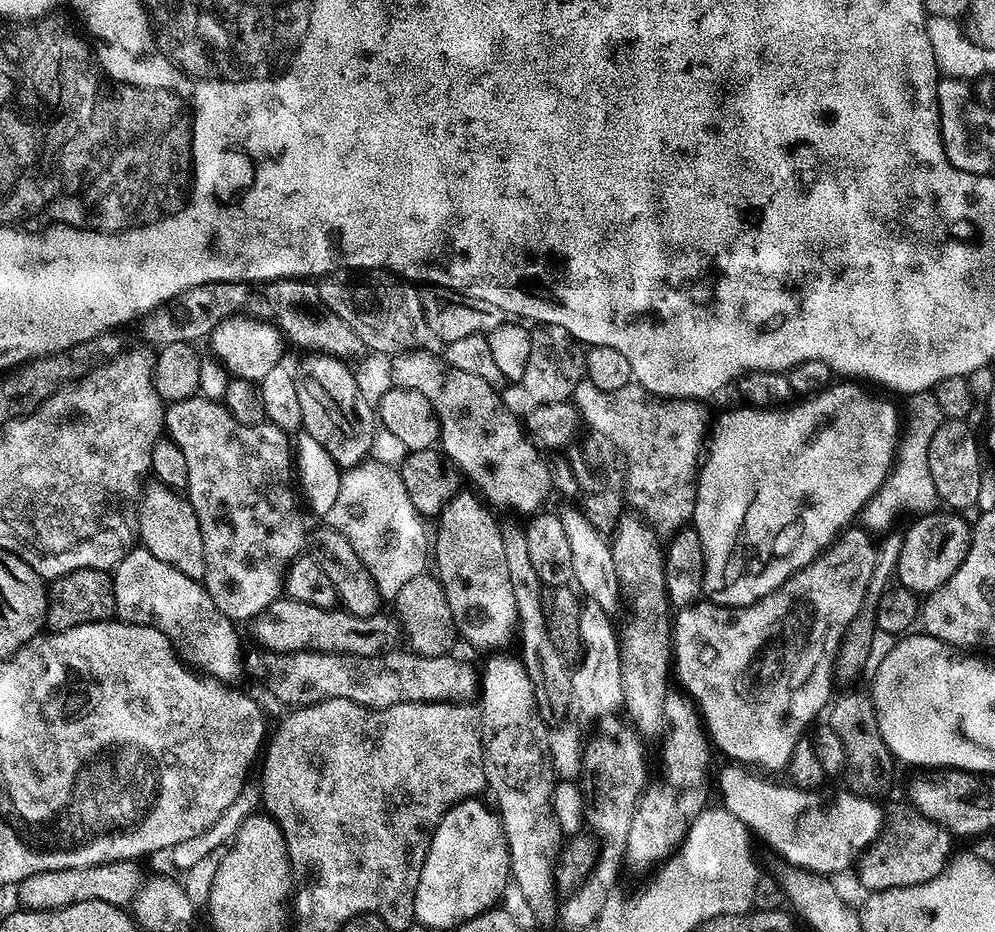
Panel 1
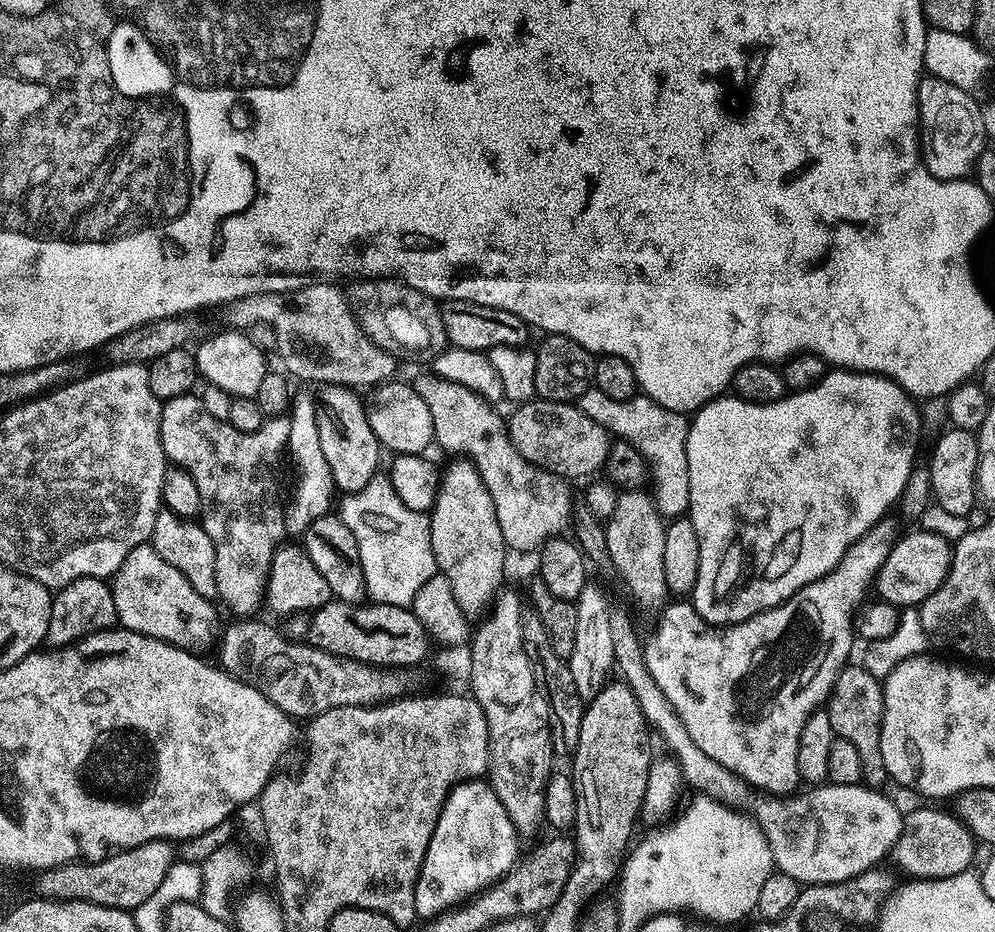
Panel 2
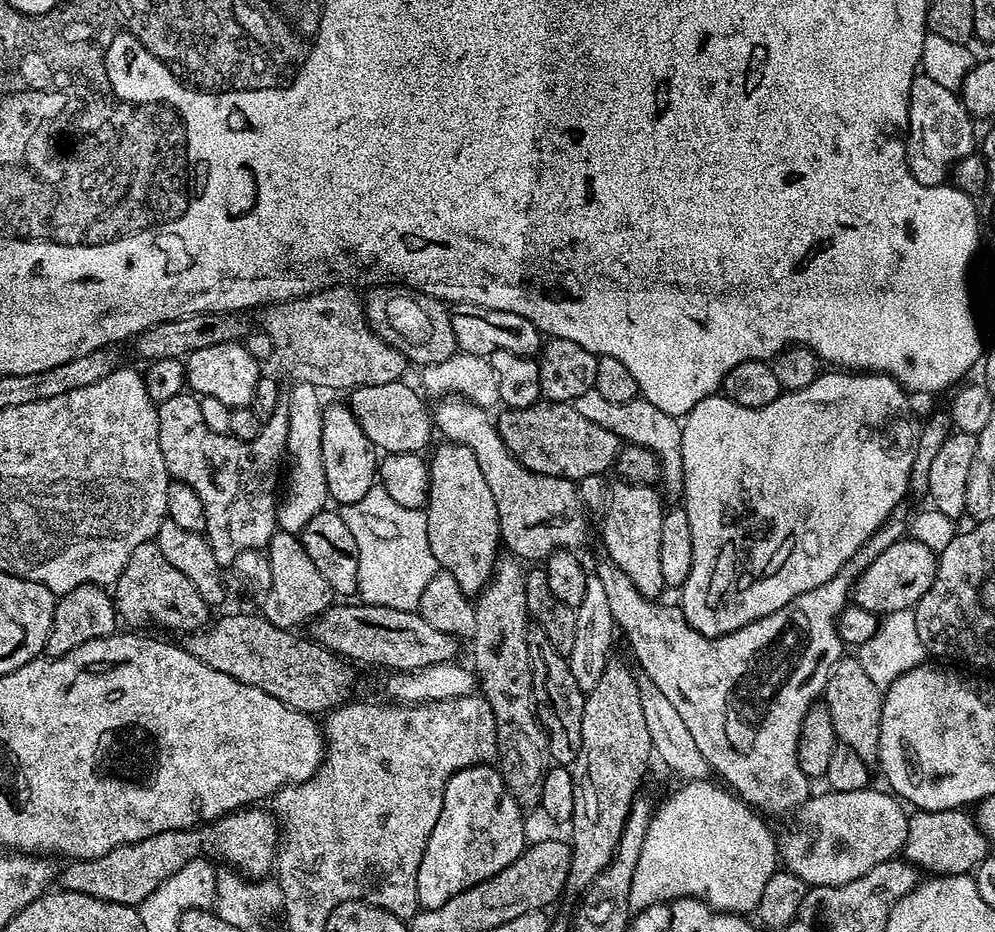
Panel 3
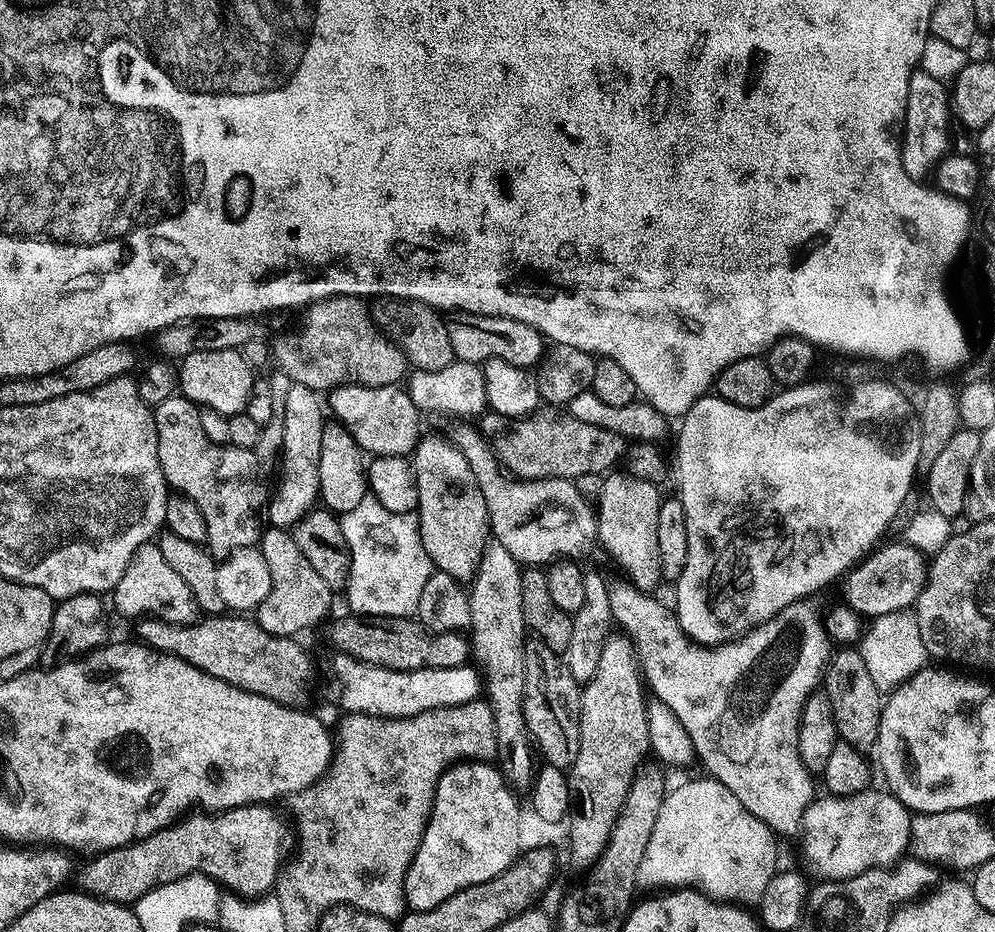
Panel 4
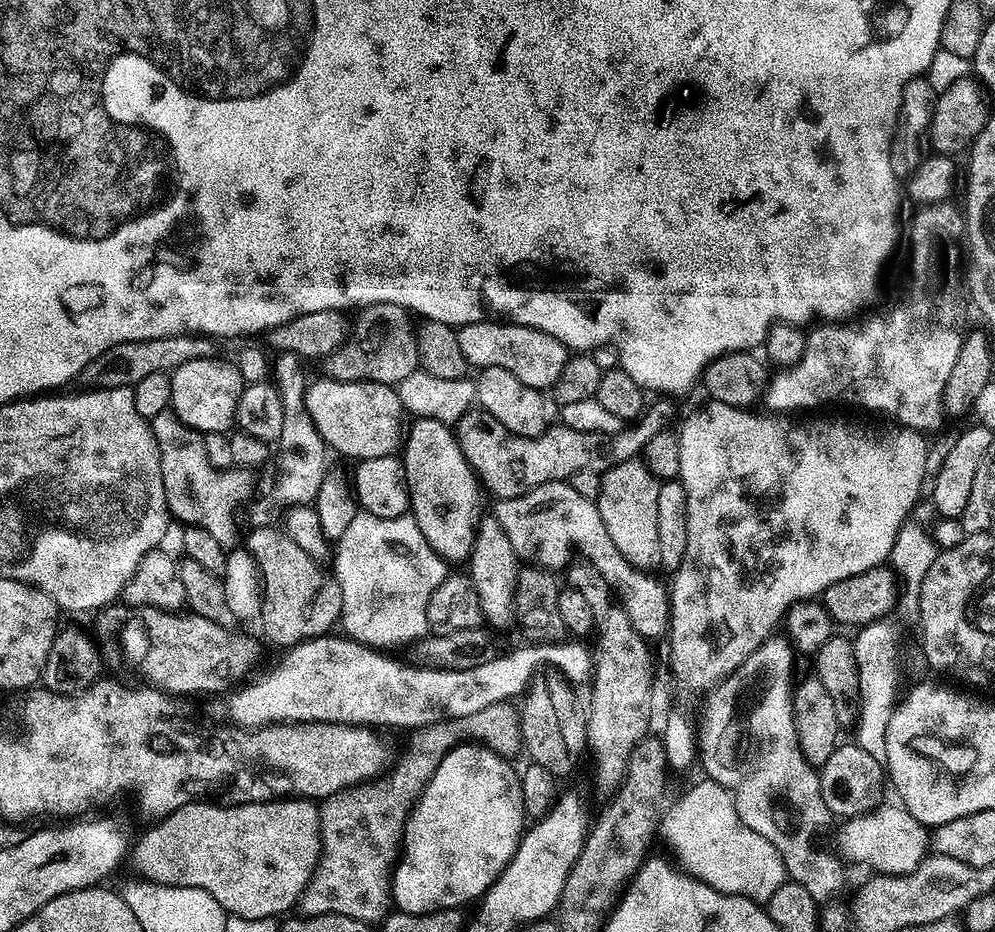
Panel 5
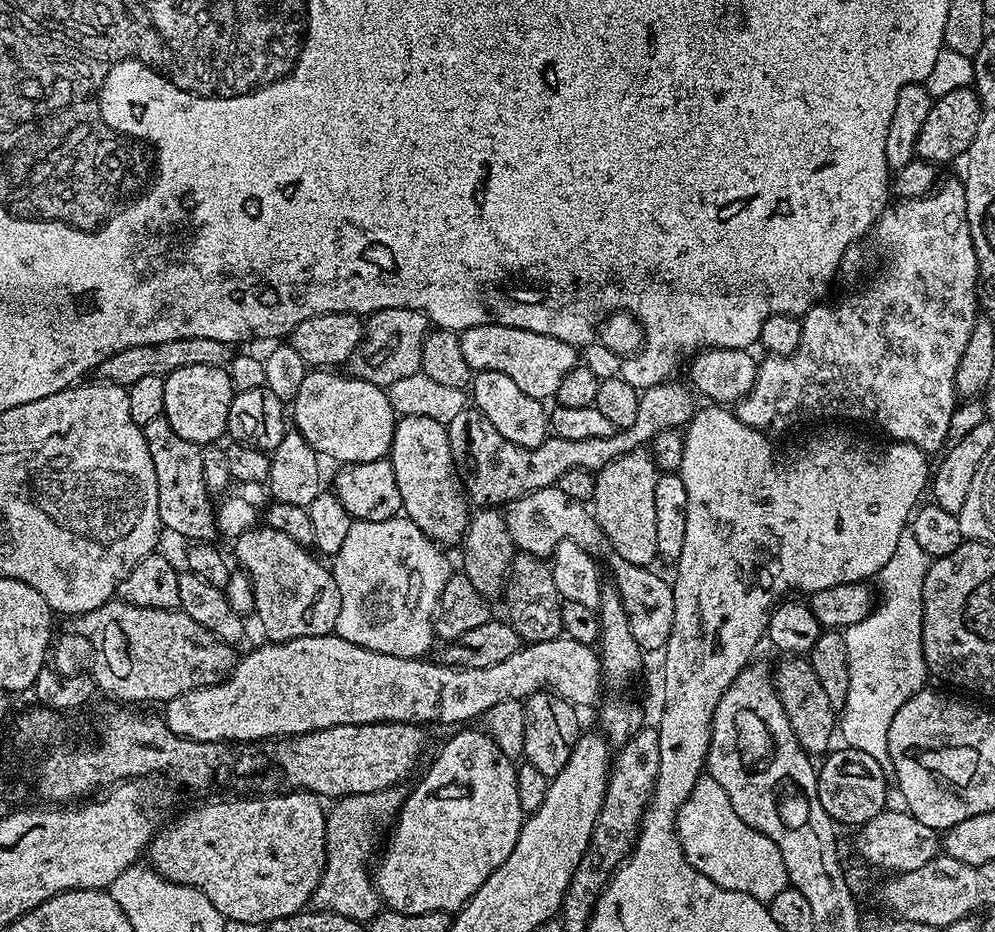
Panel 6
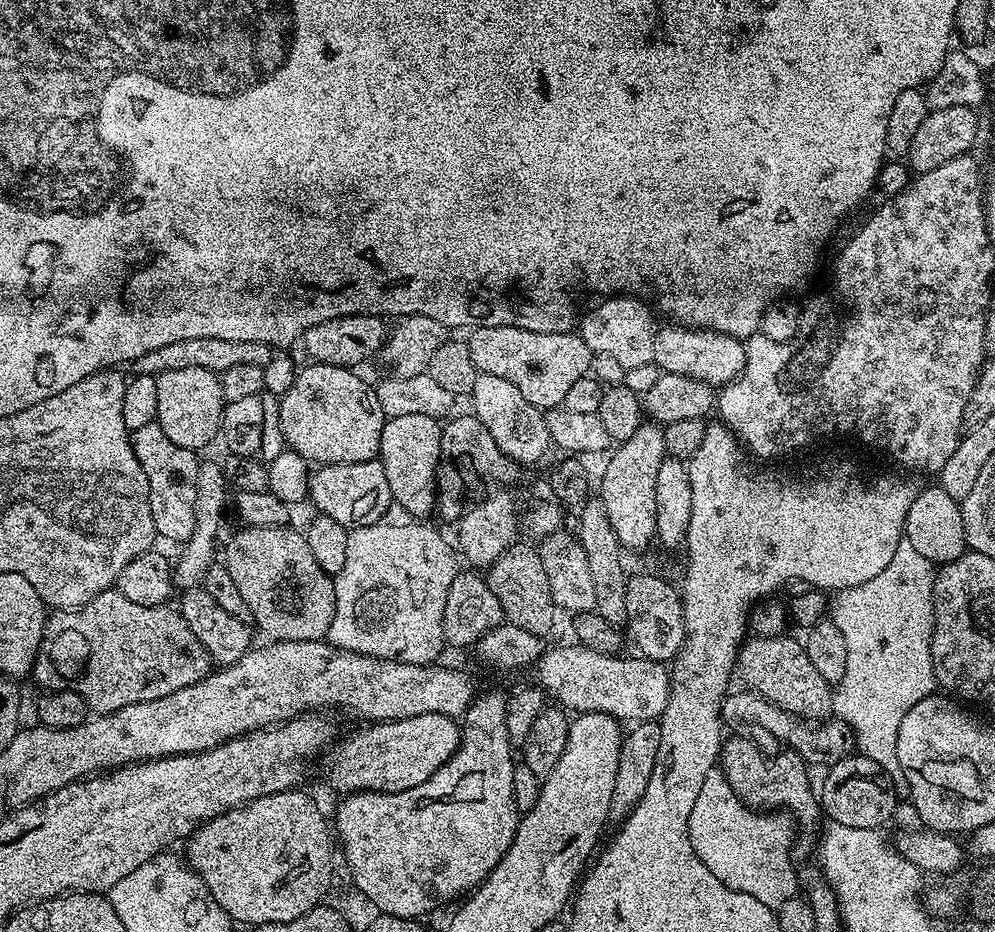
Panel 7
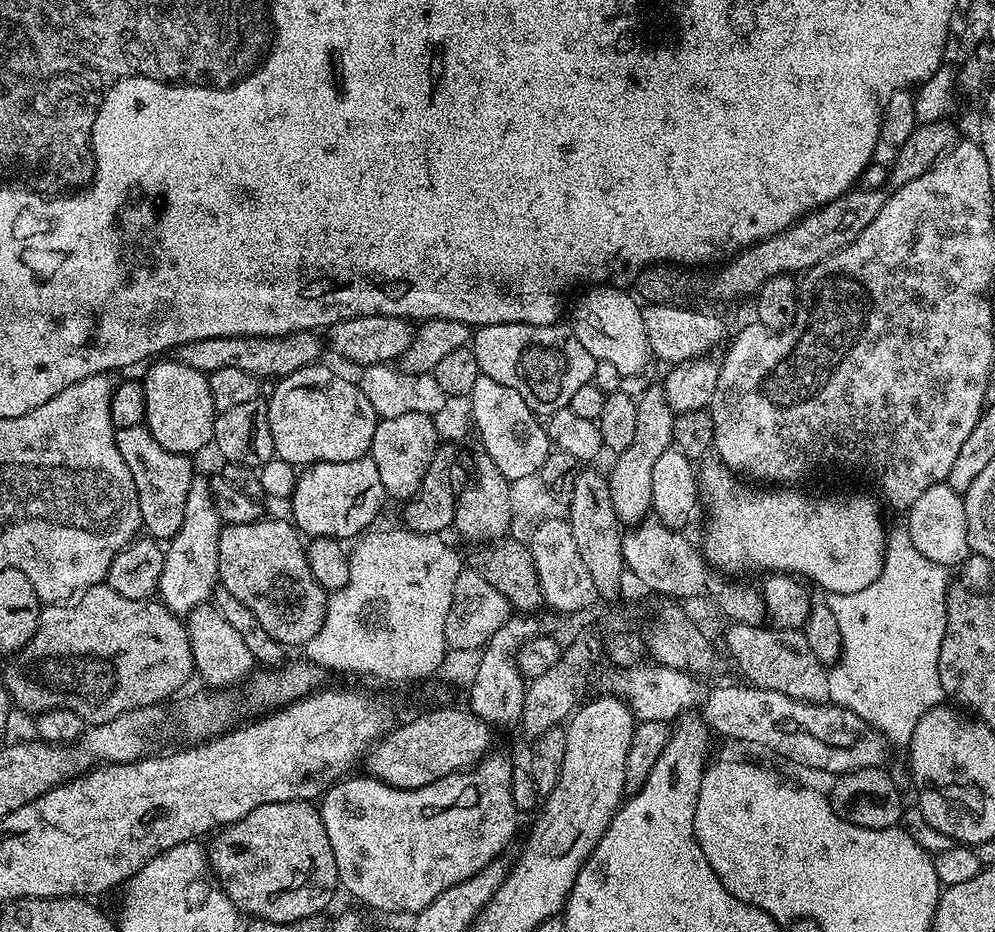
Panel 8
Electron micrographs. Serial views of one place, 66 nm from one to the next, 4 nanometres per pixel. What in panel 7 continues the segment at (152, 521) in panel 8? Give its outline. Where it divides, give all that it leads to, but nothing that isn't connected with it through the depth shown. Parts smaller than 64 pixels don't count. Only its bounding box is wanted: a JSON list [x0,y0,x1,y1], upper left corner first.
[131,422,202,542]

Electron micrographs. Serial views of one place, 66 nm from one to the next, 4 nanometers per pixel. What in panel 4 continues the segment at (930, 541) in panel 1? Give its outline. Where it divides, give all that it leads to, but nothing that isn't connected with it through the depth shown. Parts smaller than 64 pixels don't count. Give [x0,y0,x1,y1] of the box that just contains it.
[843,542,925,618]

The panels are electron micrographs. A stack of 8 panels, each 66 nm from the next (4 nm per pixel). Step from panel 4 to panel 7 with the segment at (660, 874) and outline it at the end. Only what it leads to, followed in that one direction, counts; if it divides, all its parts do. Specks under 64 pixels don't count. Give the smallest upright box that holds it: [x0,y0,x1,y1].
[688,770,797,910]

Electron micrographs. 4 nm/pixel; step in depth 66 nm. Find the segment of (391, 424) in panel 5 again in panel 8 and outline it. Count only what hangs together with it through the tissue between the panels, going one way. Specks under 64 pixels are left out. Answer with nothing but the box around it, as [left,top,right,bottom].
[267,362,378,466]

